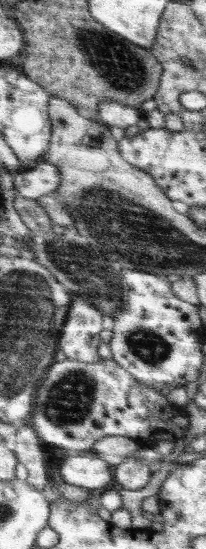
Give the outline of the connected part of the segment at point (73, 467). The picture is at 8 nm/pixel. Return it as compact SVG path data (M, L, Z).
M86 451L78 455L70 455L62 461L60 475L66 483L86 489L102 489L113 479L112 465L100 459L96 453Z

